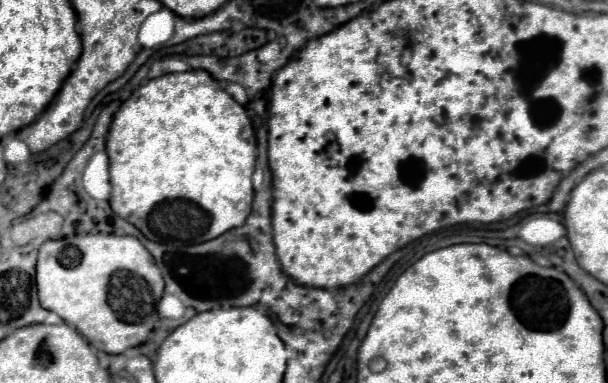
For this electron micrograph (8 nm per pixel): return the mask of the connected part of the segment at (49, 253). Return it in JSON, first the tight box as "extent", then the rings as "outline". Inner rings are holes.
{"extent":[36,234,164,354],"outline":[[[76,234],[70,238],[48,240],[40,246],[36,288],[42,308],[56,312],[68,326],[80,330],[94,348],[108,354],[122,354],[128,348],[140,346],[158,322],[156,304],[162,298],[164,280],[150,252],[138,238],[114,234]]]}

